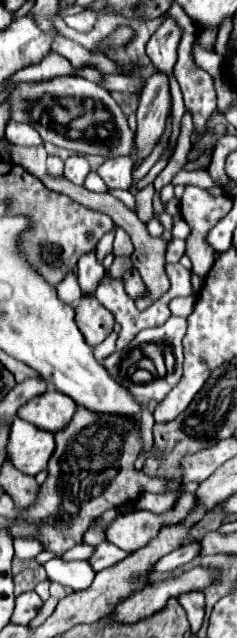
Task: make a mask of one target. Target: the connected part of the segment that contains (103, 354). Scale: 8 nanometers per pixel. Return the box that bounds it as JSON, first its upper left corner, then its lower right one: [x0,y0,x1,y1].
[94,333,116,361]

